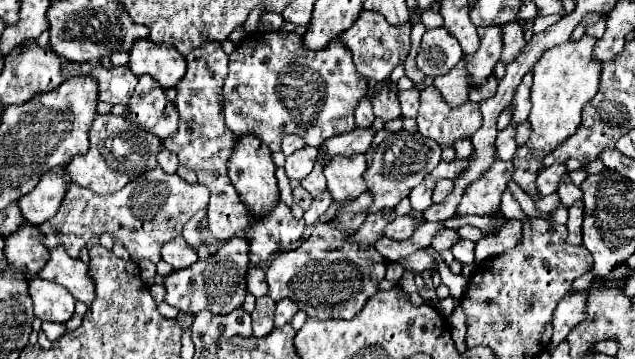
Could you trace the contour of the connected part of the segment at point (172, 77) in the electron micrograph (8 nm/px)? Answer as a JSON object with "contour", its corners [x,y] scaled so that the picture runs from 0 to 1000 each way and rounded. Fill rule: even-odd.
{"contour":[[[217,106],[205,139],[202,184],[214,212],[236,206],[246,228],[252,228],[252,240],[271,245],[290,212],[293,167],[274,128]]]}

